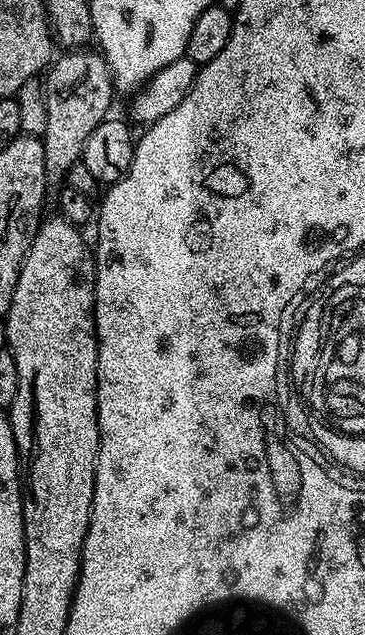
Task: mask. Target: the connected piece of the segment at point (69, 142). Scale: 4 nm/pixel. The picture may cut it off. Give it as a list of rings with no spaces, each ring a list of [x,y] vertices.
[[[67,50],[49,64],[44,75],[48,129],[40,138],[44,145],[46,182],[50,185],[61,184],[65,180],[68,169],[81,160],[92,129],[96,129],[96,125],[103,123],[111,114],[110,102],[116,96],[114,76],[106,58],[97,50],[90,50]]]

